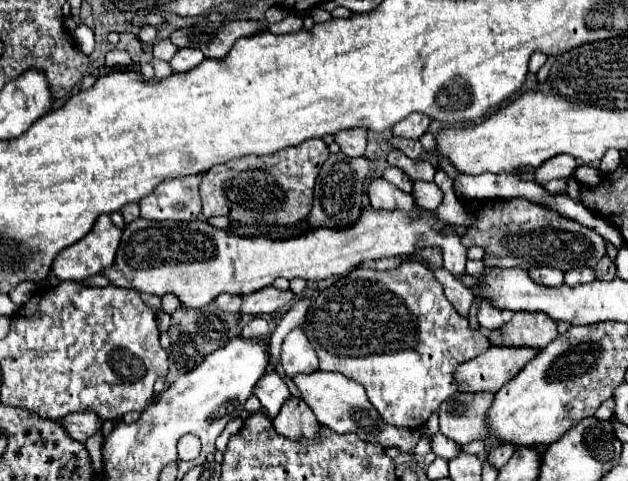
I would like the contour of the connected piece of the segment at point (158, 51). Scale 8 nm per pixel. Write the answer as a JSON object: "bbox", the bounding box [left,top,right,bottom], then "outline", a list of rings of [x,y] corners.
{"bbox":[153,38,177,60],"outline":[[[165,38],[153,46],[153,56],[159,60],[171,60],[175,52],[177,52],[177,46],[171,46],[169,38]]]}

